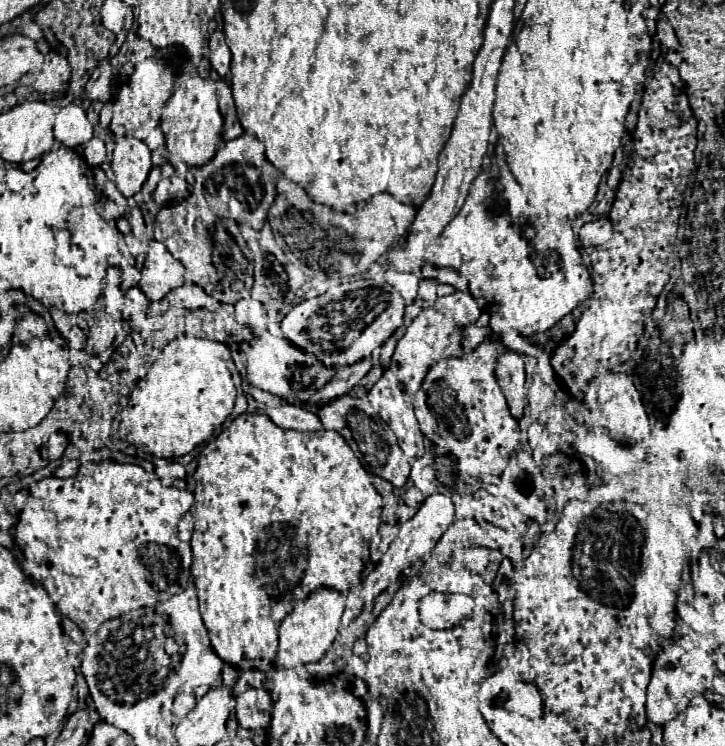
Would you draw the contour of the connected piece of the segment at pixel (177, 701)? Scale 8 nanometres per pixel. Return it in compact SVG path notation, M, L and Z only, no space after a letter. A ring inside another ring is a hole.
M178 694L178 696L174 698L172 714L180 720L180 718L184 718L184 716L194 708L194 704L196 704L196 696L194 696L194 694Z

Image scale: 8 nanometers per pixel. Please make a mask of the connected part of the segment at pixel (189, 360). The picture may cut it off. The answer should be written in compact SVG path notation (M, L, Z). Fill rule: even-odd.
M176 336L170 340L150 364L148 374L136 382L128 396L128 430L136 448L144 454L152 454L158 458L176 458L190 452L196 444L206 440L216 426L220 426L226 416L230 414L236 400L236 388L232 384L230 372L222 358L214 352L214 342L206 338L192 338L192 336Z

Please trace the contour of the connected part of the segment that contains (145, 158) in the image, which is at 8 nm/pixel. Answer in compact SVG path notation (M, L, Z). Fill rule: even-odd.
M120 138L112 156L108 158L108 166L114 172L114 184L122 196L132 198L148 178L152 168L152 150L148 144L136 138Z

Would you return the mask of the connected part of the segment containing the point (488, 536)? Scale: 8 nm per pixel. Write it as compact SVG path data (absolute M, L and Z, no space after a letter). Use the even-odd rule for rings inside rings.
M456 518L448 530L444 532L444 536L440 538L440 542L436 544L430 560L422 562L422 570L428 572L428 574L436 574L438 572L438 566L440 564L446 564L450 560L452 554L460 552L460 550L466 550L466 548L474 548L474 546L484 546L484 548L496 548L496 550L502 550L504 558L510 560L510 564L514 566L514 570L520 570L520 560L522 560L522 546L524 546L524 540L512 540L500 526L496 524L490 524L490 522L484 522L484 520L476 520L476 518Z

